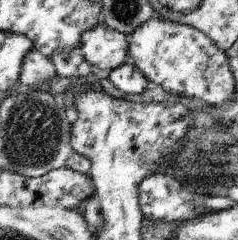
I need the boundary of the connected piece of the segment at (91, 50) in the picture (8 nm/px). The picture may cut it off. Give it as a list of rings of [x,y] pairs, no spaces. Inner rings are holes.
[[[98,23],[84,31],[78,48],[95,70],[118,68],[126,62],[126,54],[129,54],[126,35],[106,23]]]

